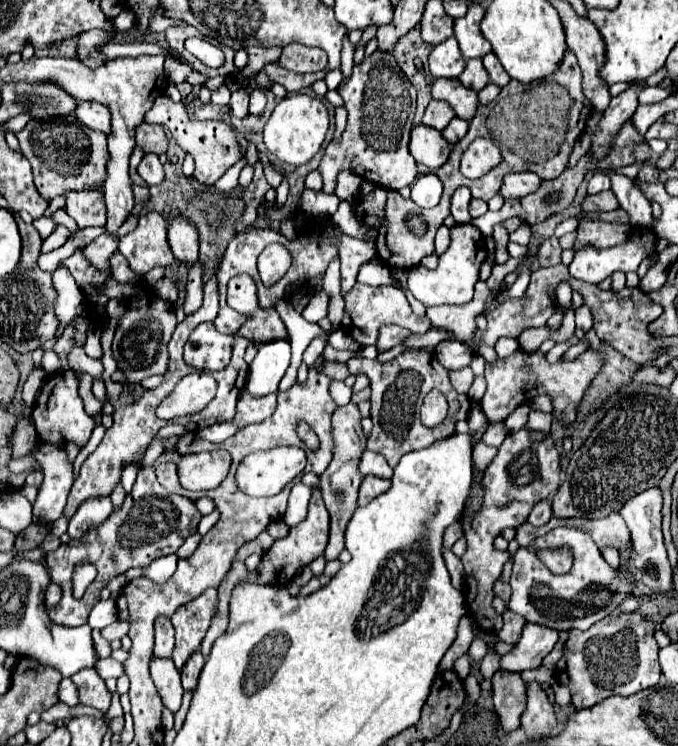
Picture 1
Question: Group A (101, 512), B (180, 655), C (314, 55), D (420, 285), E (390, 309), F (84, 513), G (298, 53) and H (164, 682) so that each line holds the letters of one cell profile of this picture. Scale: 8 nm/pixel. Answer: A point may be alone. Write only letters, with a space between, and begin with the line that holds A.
A F
B
C G
D
E
H

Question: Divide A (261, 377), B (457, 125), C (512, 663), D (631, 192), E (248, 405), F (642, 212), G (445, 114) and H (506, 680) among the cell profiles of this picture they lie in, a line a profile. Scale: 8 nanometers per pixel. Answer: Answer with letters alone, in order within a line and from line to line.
A
B
C
D F
E
G
H

